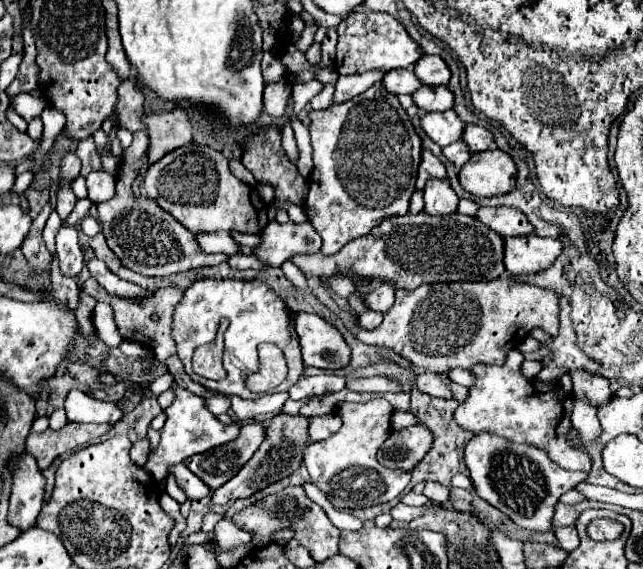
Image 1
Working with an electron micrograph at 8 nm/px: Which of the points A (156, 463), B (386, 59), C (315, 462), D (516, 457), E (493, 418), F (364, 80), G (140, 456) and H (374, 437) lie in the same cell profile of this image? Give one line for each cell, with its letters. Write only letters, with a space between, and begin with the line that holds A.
A
B
C H
D
E
F
G

